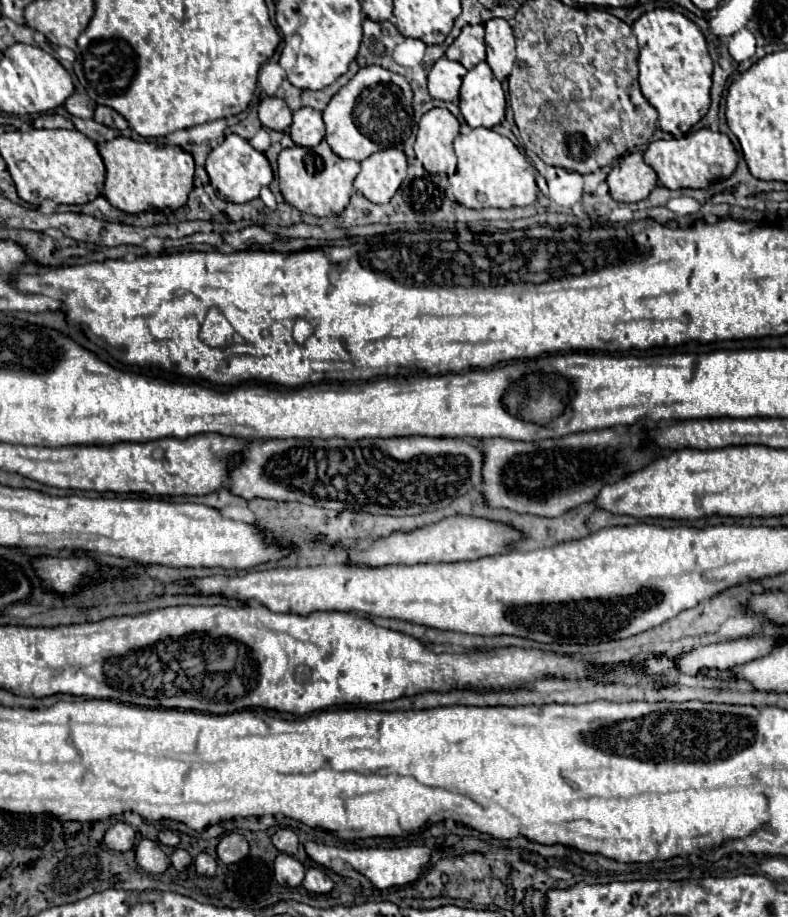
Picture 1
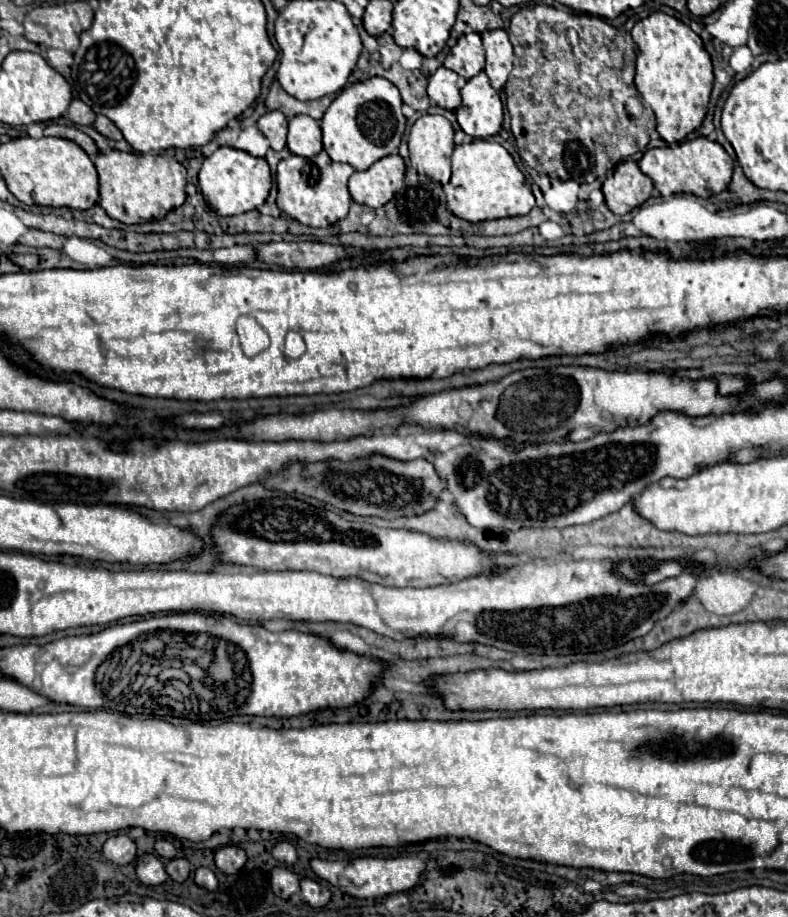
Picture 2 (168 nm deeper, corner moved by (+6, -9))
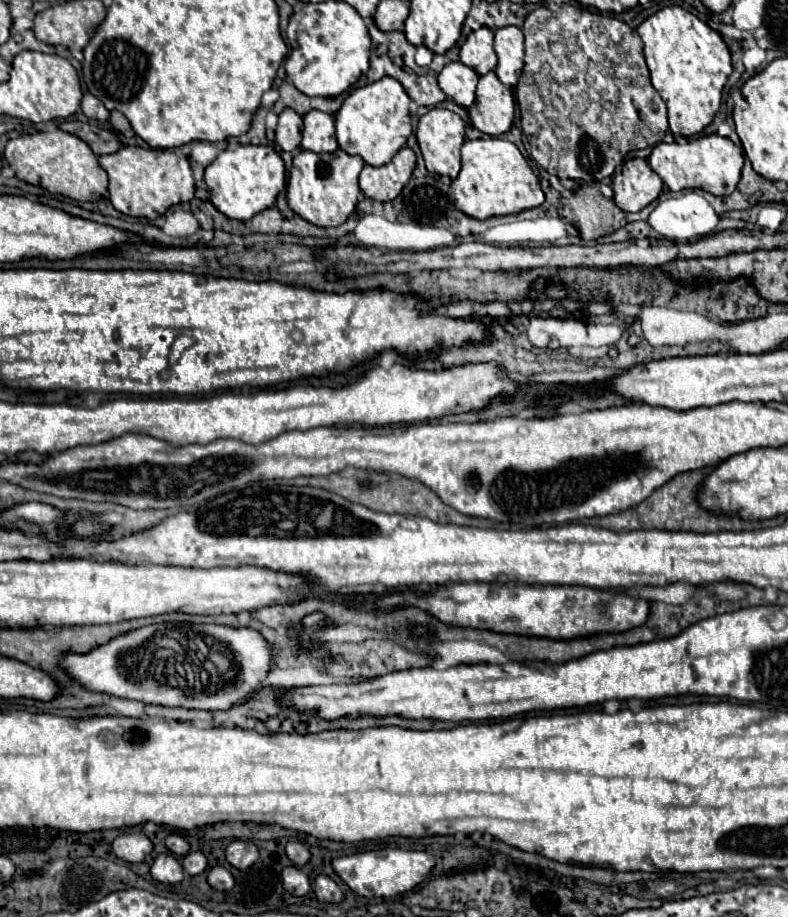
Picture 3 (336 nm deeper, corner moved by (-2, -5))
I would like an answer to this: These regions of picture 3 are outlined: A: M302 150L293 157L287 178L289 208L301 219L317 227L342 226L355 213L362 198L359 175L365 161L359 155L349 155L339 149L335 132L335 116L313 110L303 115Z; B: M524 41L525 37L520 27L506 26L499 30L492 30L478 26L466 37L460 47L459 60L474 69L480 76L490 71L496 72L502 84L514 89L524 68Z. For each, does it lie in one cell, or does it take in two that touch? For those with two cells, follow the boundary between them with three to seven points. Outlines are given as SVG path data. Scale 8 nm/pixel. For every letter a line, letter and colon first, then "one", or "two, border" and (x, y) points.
A: two, border (302, 149), (313, 150), (319, 153), (332, 152), (338, 149)
B: two, border (493, 30), (492, 46), (496, 56), (496, 65), (493, 70)

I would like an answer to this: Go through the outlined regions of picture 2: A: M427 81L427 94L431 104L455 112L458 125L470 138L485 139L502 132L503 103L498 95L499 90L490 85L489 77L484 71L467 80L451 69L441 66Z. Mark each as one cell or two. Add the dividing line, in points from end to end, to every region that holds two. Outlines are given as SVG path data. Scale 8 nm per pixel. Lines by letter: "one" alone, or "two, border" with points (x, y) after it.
A: two, border (467, 80), (459, 90), (460, 103), (455, 112)

